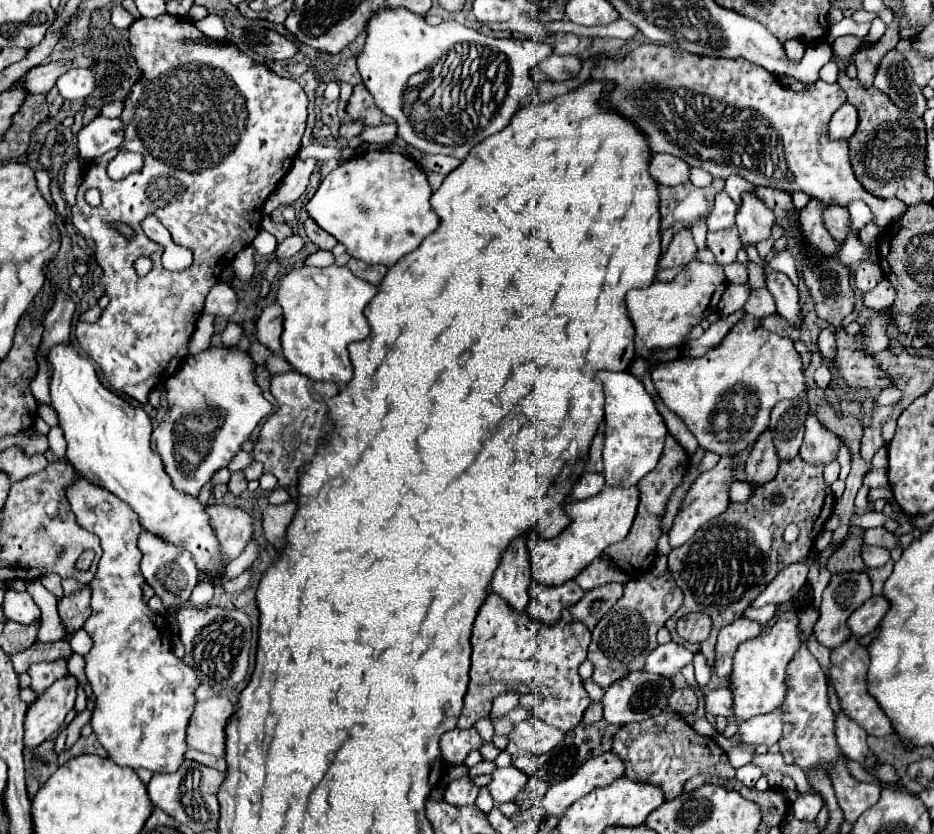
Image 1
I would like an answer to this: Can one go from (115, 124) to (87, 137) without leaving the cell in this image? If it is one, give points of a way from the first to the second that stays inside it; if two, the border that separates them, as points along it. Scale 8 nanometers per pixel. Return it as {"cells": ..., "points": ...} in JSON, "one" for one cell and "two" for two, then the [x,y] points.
{"cells":"one","points":[[87,135]]}

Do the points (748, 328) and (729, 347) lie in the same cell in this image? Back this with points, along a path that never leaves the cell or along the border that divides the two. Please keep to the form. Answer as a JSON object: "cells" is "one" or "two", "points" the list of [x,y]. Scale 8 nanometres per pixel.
{"cells":"one","points":[[742,341]]}

